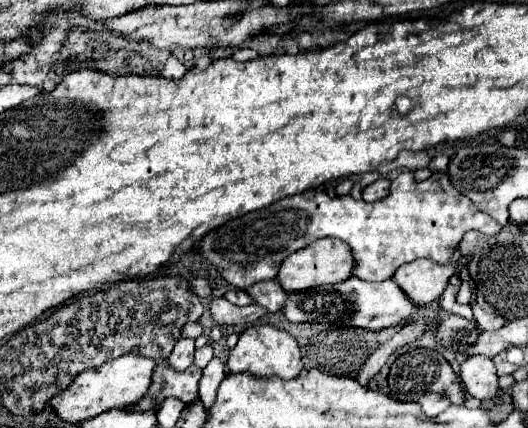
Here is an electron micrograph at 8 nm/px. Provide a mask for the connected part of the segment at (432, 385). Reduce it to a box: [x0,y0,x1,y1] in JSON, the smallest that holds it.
[388,348,466,404]

